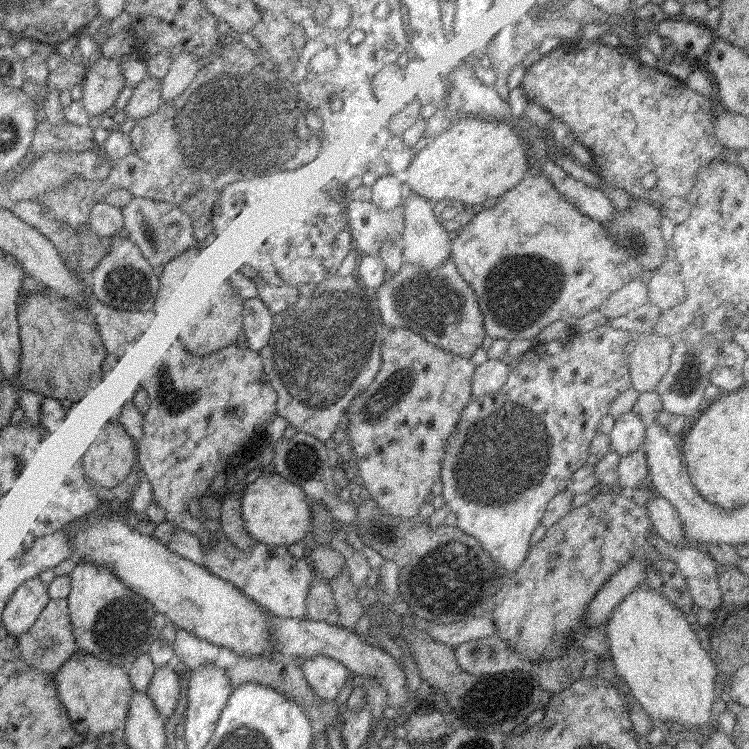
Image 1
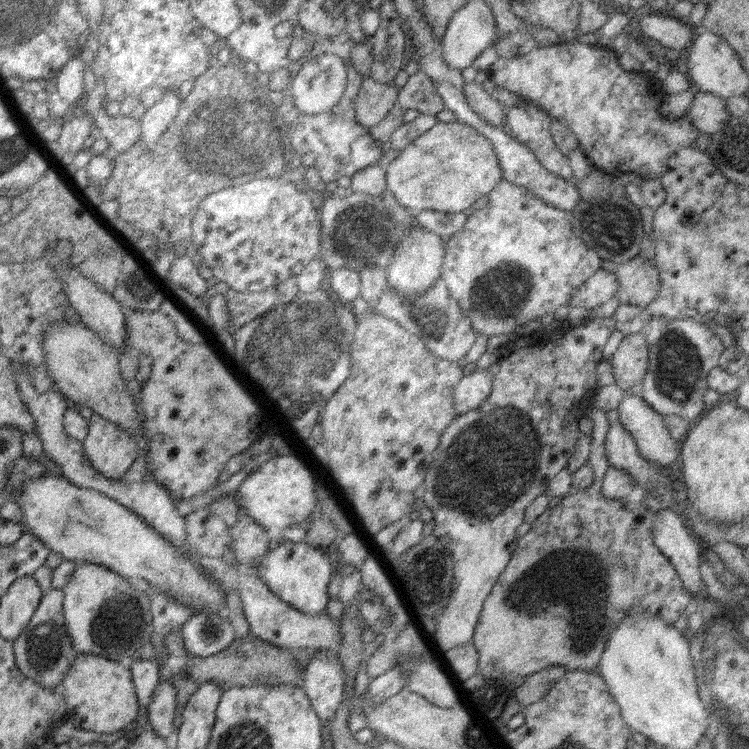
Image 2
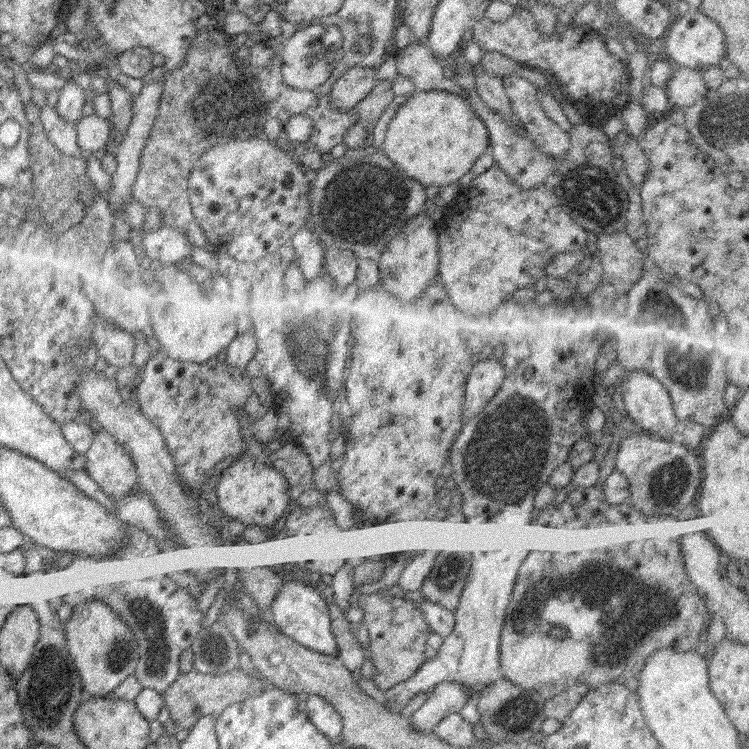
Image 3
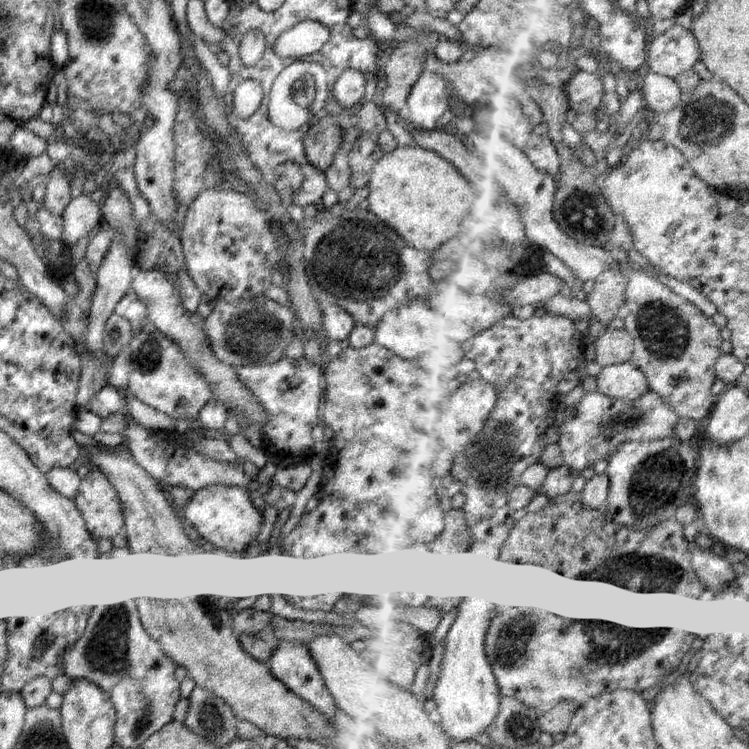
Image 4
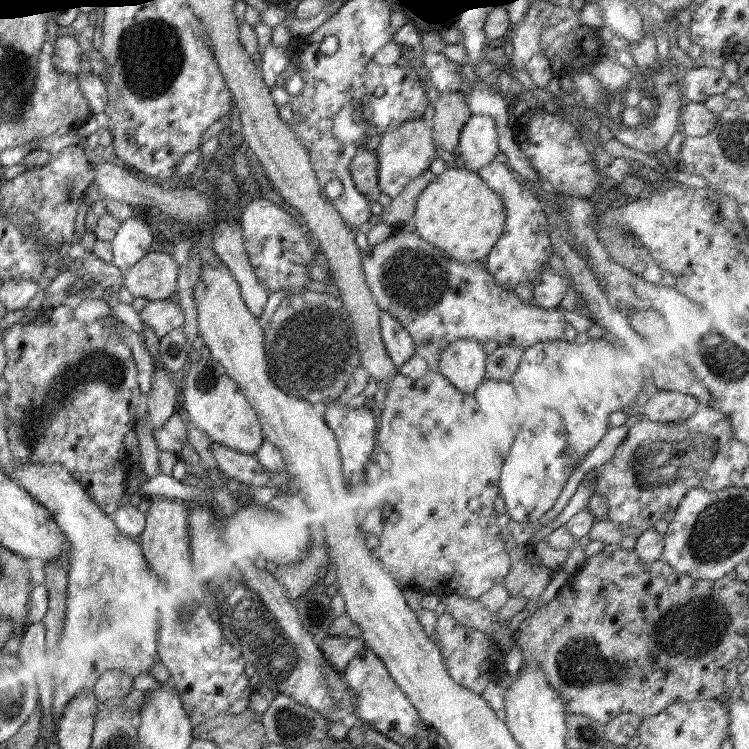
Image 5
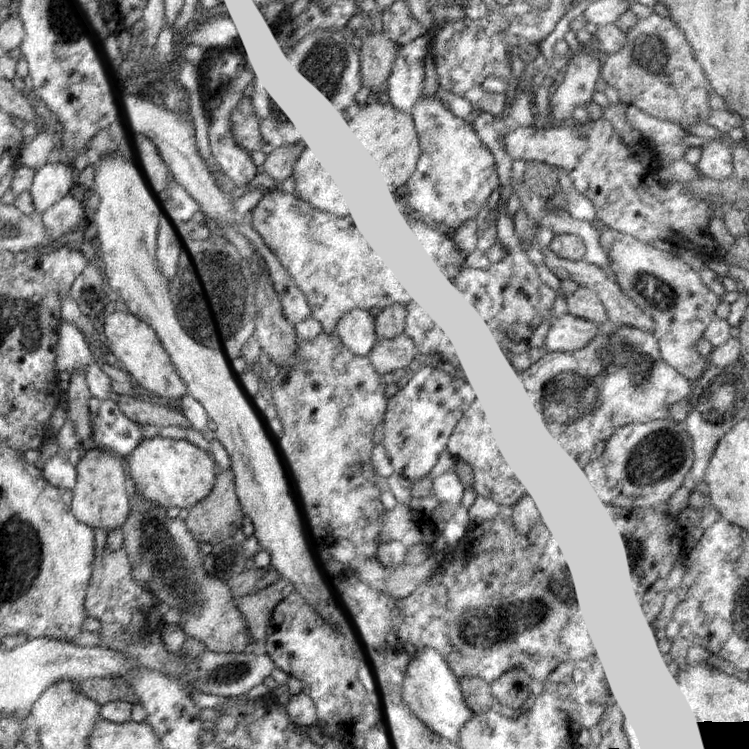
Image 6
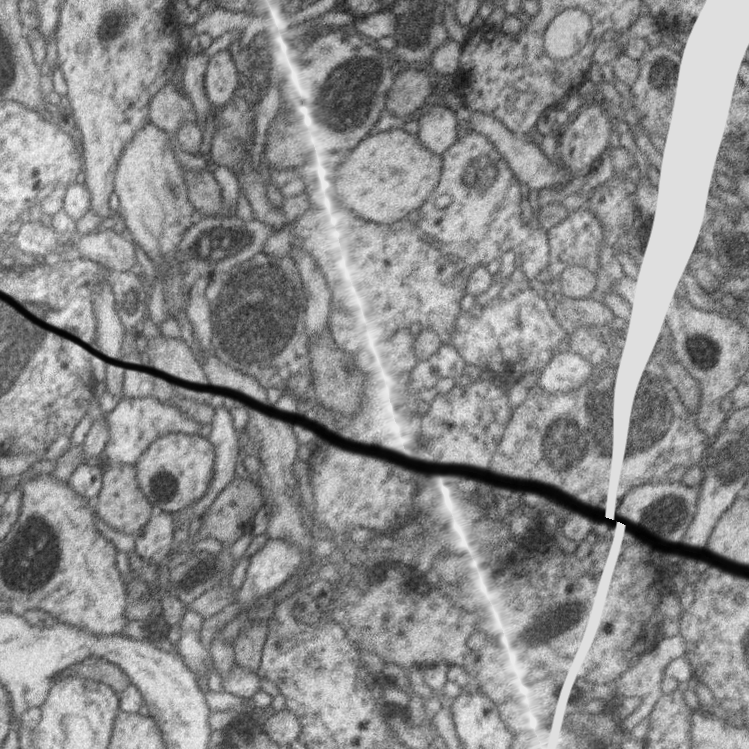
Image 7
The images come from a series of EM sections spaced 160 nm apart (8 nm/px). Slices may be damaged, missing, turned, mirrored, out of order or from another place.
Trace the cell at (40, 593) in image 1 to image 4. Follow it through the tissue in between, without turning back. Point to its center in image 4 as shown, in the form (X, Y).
(2, 725)

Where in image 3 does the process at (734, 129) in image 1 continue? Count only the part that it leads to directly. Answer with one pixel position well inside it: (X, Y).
(688, 87)

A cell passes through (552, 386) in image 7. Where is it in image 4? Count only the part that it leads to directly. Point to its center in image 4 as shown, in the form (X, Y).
(622, 381)

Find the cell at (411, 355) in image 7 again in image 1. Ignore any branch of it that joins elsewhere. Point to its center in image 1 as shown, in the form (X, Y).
(426, 243)

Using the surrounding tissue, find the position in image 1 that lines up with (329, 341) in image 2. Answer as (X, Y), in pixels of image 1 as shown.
(353, 338)

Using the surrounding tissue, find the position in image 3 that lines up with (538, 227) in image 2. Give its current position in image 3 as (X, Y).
(532, 198)

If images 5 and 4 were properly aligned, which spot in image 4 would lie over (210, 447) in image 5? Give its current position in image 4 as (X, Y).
(153, 422)

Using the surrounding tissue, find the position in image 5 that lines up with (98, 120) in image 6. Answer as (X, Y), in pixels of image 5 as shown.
(173, 182)

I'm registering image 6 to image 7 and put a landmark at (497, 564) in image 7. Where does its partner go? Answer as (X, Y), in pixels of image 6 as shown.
(453, 572)

